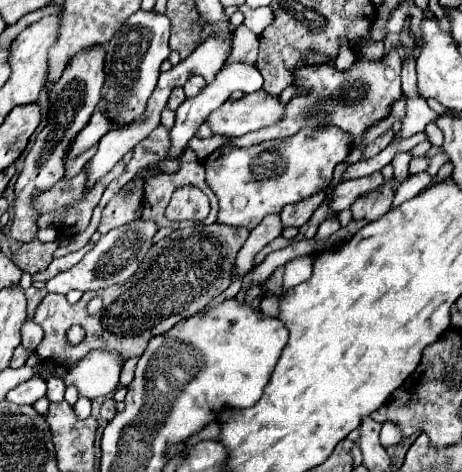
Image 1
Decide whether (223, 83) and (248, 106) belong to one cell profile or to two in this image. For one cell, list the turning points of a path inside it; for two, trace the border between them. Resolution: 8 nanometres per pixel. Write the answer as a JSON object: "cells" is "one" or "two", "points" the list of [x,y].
{"cells":"two","points":[[205,123],[206,118],[214,110],[217,110],[218,108],[220,108],[220,106],[223,106],[230,99]]}

